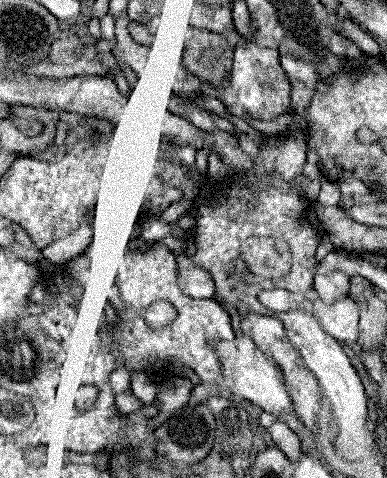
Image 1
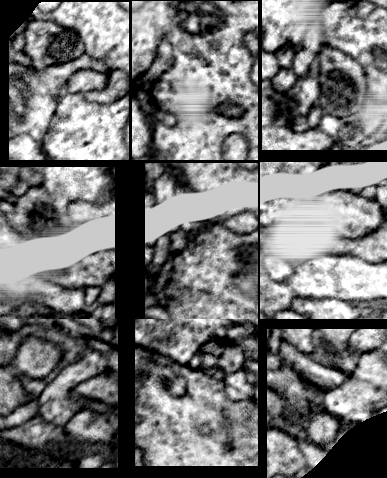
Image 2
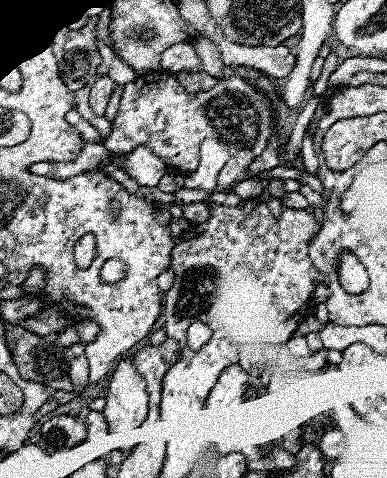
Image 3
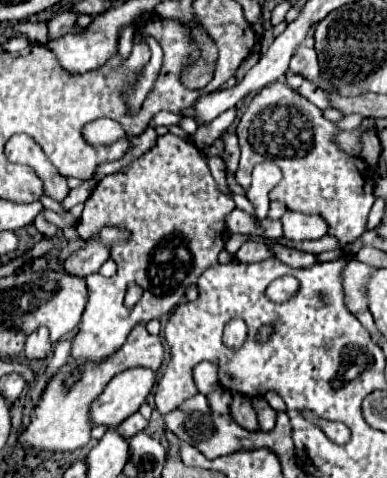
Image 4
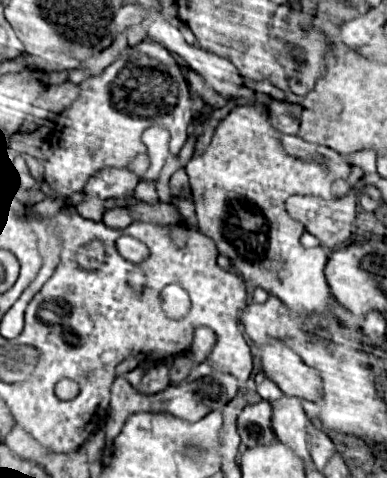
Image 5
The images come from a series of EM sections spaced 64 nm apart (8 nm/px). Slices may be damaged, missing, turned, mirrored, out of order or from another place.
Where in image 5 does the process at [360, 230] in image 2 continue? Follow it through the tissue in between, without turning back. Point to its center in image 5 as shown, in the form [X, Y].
[279, 363]

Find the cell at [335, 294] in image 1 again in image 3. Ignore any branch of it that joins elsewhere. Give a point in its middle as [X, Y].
[250, 361]

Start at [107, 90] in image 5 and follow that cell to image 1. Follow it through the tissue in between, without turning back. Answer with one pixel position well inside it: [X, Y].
[48, 200]

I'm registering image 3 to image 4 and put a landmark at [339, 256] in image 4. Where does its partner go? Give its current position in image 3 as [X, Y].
[103, 149]

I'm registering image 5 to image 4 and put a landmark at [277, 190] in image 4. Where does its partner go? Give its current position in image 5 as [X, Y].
[144, 150]

